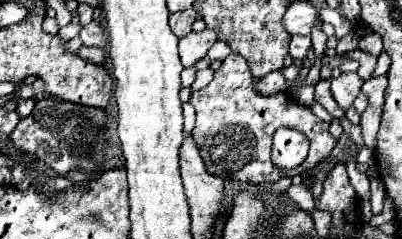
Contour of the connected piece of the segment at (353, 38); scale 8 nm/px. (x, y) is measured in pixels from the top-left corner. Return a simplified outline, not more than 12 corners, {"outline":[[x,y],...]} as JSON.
{"outline":[[349,34],[338,40],[336,52],[343,54],[358,49],[361,37]]}

